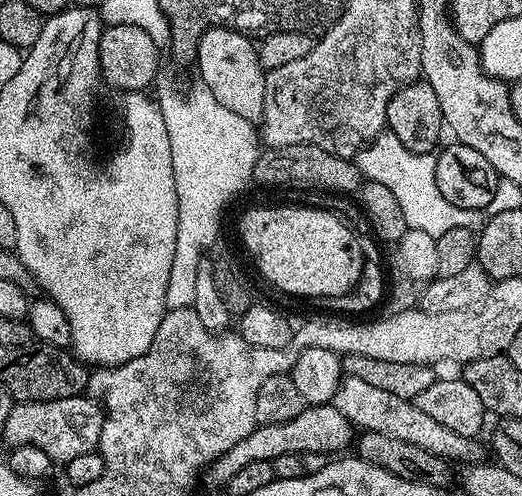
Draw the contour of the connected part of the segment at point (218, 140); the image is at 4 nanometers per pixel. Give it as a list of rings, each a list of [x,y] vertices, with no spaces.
[[[165,74],[156,80],[156,103],[160,114],[164,114],[164,126],[168,126],[168,142],[172,142],[172,170],[176,178],[176,198],[178,199],[178,229],[176,230],[176,254],[172,258],[172,274],[168,274],[166,291],[167,309],[189,308],[196,298],[196,274],[204,263],[202,256],[206,247],[218,236],[218,227],[222,224],[222,211],[226,203],[237,192],[242,192],[254,178],[254,167],[260,155],[260,144],[253,123],[240,114],[232,114],[228,106],[220,106],[216,98],[206,88],[195,86],[185,92],[176,81]]]

